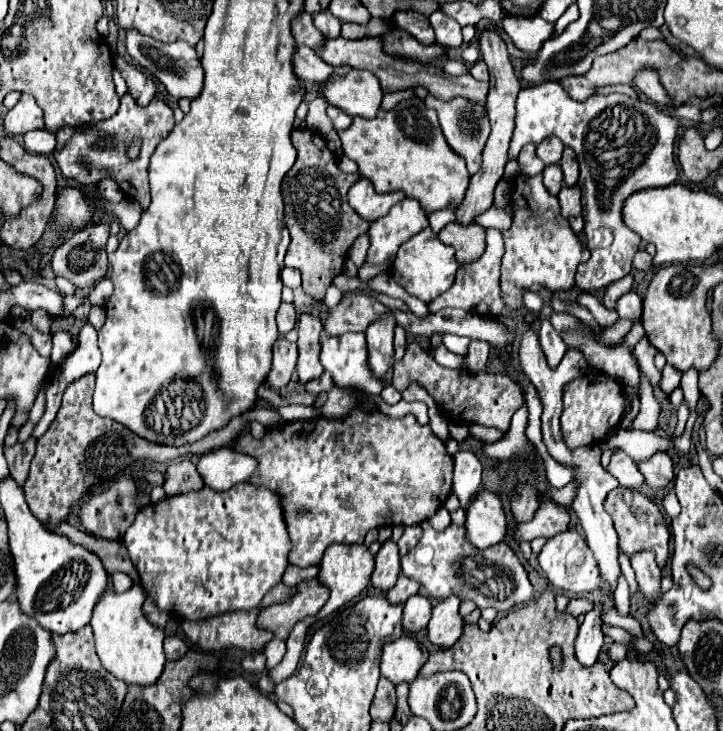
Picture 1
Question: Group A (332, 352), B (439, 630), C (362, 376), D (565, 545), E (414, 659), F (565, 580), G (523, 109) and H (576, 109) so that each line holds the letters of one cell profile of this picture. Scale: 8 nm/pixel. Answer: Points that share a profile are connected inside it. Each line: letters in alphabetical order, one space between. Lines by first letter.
A C
B
D F
E
G H

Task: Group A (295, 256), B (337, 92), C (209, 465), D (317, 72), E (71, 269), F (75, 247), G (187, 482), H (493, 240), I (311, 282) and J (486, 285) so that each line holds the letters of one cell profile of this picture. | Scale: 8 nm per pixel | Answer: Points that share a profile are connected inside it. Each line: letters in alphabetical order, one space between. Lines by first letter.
A I
B
C
D
E F
G
H J

